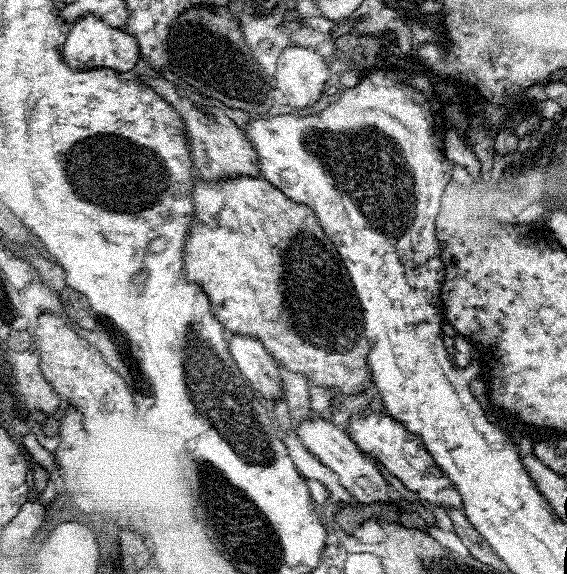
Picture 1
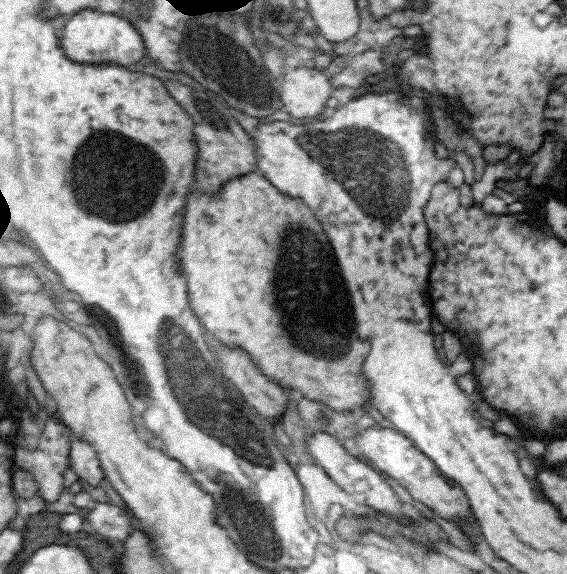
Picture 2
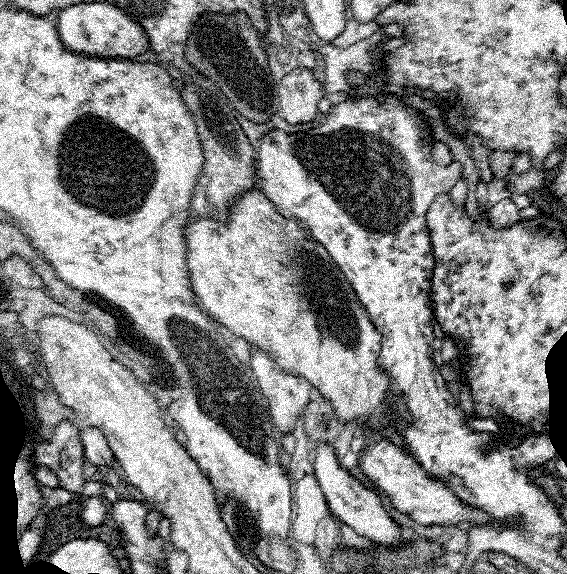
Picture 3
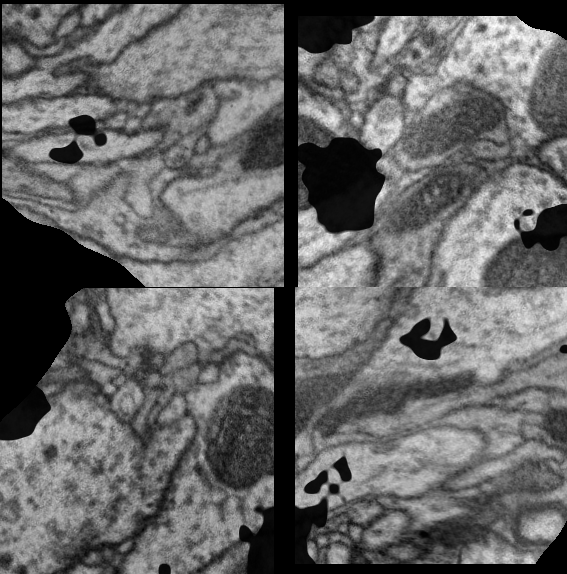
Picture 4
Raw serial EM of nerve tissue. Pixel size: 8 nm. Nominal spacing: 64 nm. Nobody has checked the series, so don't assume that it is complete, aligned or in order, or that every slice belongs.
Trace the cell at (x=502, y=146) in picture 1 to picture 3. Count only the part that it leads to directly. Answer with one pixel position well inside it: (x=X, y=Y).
(x=500, y=164)

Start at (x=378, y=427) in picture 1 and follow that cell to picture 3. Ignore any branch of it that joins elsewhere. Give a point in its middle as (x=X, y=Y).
(x=433, y=504)

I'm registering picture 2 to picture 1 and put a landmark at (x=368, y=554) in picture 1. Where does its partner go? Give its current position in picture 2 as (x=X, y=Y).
(x=358, y=550)

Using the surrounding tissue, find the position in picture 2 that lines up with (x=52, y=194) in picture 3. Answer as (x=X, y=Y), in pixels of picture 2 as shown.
(x=66, y=206)

